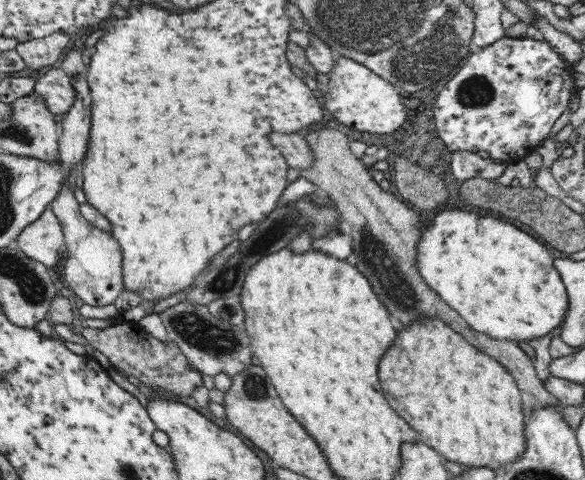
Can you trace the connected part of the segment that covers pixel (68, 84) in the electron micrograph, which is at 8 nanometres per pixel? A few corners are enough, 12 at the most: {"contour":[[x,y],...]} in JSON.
{"contour":[[48,67],[34,80],[49,111],[64,116],[77,98],[71,77]]}

